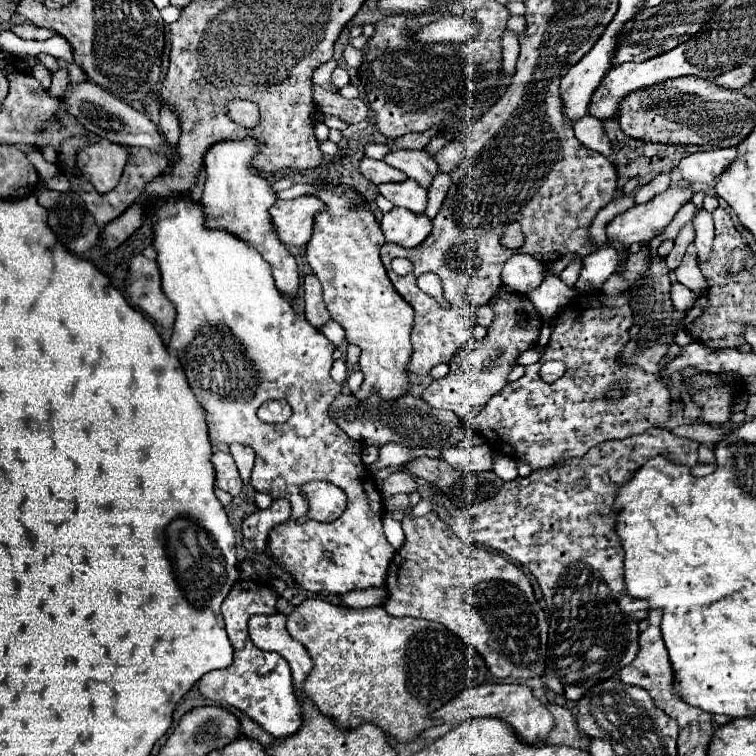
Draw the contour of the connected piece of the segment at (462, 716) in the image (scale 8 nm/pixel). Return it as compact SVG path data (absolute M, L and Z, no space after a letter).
M480 684L476 688L464 690L460 696L456 696L456 700L448 702L444 708L436 710L432 714L432 718L438 724L430 726L428 730L424 730L420 734L420 738L436 740L436 738L444 736L446 732L450 732L454 726L458 726L458 724L462 724L466 720L484 718L484 716L488 716L488 718L492 716L492 718L504 720L514 730L514 734L524 744L530 744L530 746L542 746L546 736L550 734L550 730L554 726L552 714L548 712L548 708L538 698L534 698L534 694L530 692L528 686L524 686L524 684Z

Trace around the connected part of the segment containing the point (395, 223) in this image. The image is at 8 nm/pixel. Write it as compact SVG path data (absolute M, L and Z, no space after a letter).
M394 208L384 214L380 228L388 242L414 248L432 232L432 222L426 214L412 214L406 208Z

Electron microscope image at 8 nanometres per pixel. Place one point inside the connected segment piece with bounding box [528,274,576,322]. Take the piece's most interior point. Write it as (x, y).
(553, 295)

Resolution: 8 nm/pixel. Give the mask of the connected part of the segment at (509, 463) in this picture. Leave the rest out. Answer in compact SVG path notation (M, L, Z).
M496 452L494 454L494 472L504 480L516 480L518 478L518 468L516 468L516 460L502 454L502 452Z

